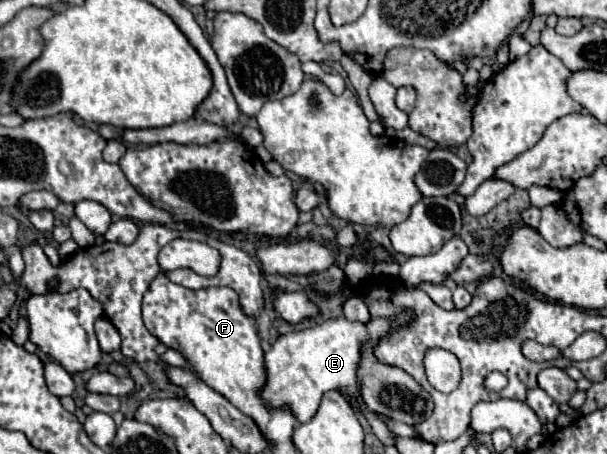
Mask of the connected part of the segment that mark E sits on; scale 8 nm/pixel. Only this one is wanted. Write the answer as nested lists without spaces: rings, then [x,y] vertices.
[[[404,312],[394,320],[372,318],[368,326],[348,322],[346,318],[330,318],[318,326],[280,336],[270,350],[264,352],[266,386],[262,386],[262,402],[266,402],[270,410],[288,408],[298,422],[308,422],[316,414],[324,392],[344,390],[350,396],[356,396],[356,370],[362,344],[368,338],[378,342],[382,336],[406,324],[410,318],[412,312]]]

